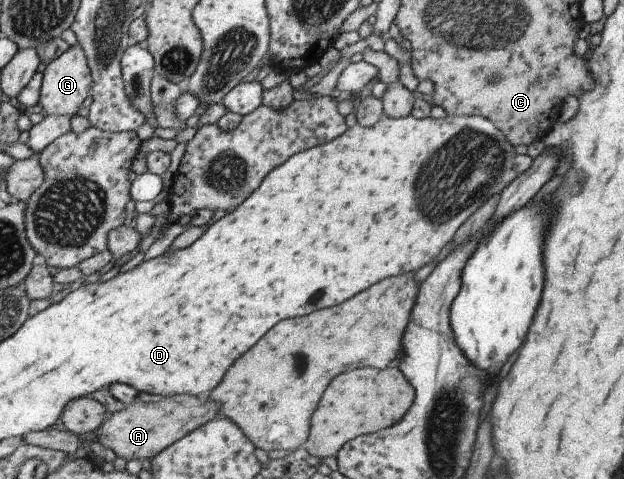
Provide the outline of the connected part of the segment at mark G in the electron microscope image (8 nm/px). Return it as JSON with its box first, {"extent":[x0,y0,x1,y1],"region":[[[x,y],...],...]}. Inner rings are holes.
{"extent":[38,44,93,115],"region":[[[80,44],[71,45],[66,53],[51,61],[43,72],[43,82],[41,83],[40,101],[38,110],[44,115],[76,115],[76,112],[86,97],[91,95],[90,90],[93,84],[93,77],[84,49]]]}

